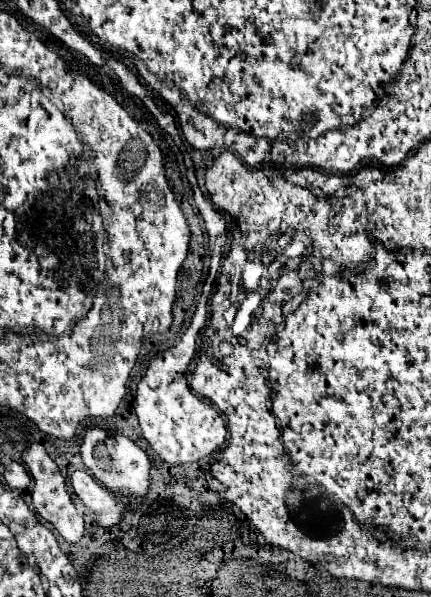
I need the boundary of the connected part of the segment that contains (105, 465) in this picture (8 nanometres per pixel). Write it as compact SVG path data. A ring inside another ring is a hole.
M100 427L88 429L82 437L82 445L80 445L80 457L84 461L84 465L88 467L88 471L102 481L110 491L120 493L120 495L130 495L136 499L142 499L148 491L148 477L150 477L150 461L146 457L146 453L132 443L128 437L124 437L122 433L116 431L104 431Z

